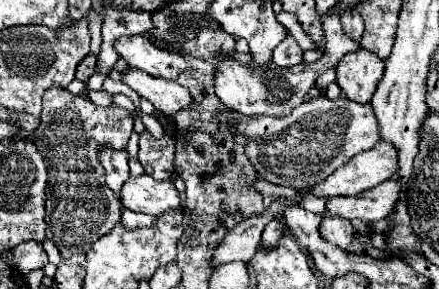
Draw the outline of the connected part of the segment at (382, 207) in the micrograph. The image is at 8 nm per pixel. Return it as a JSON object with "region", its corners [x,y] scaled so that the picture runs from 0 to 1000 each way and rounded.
{"region":[[[888,616],[870,637],[861,637],[856,651],[829,657],[825,671],[811,671],[797,685],[752,685],[743,706],[743,727],[761,747],[779,747],[793,761],[815,754],[825,768],[856,768],[856,761],[870,761],[870,754],[884,754],[897,740],[897,713],[902,713],[907,685],[911,685],[911,630],[907,630],[907,616]]]}

